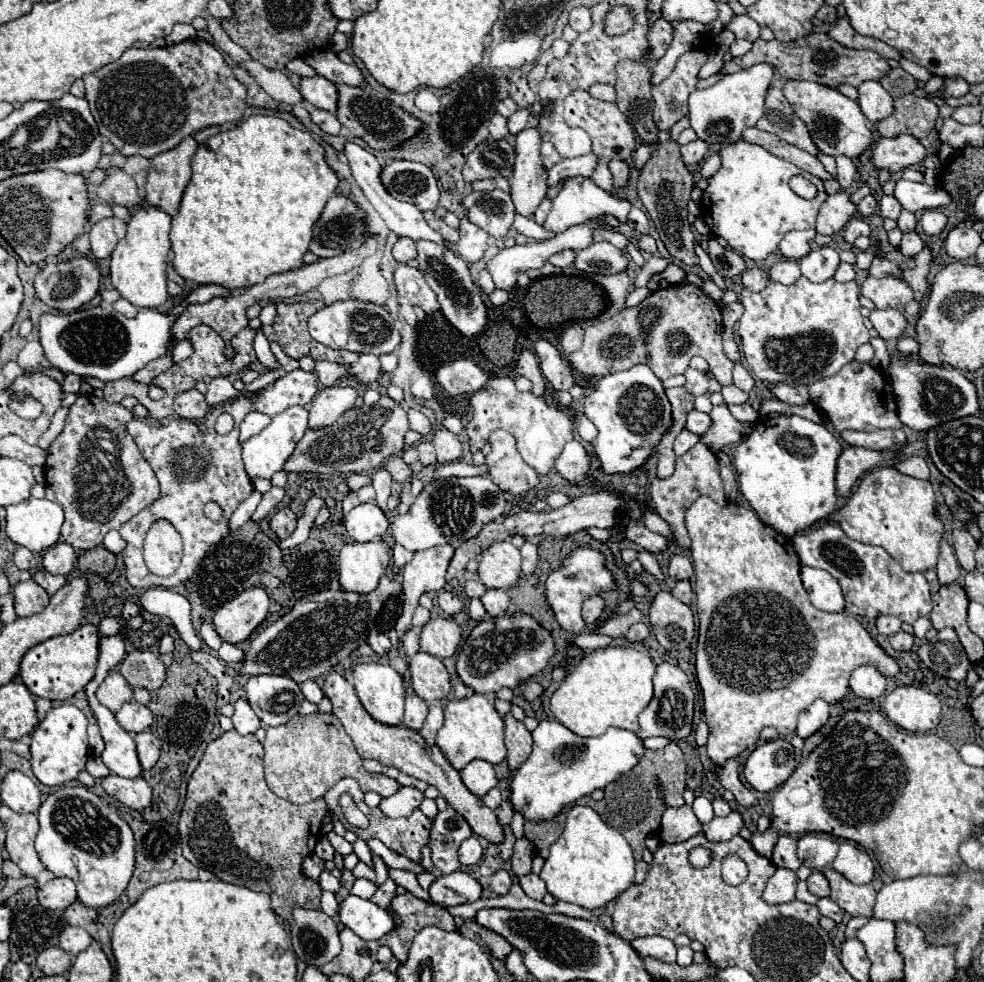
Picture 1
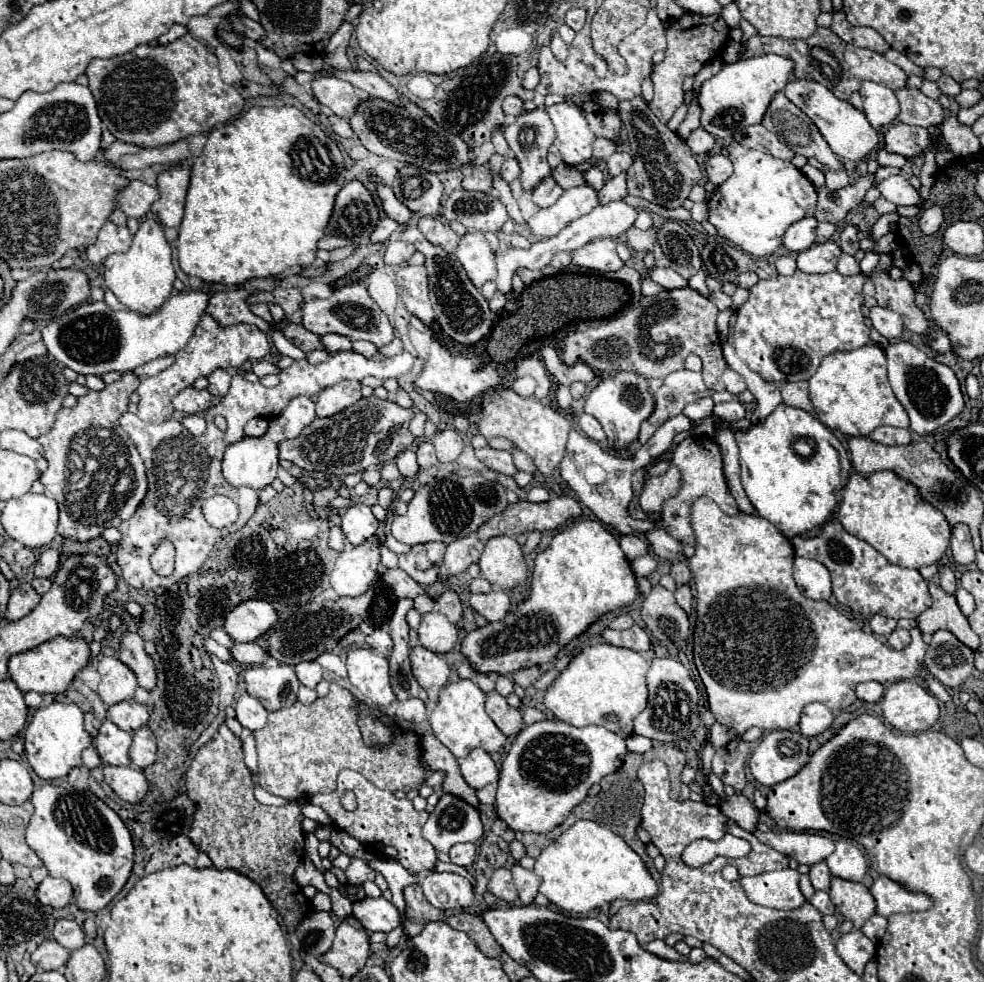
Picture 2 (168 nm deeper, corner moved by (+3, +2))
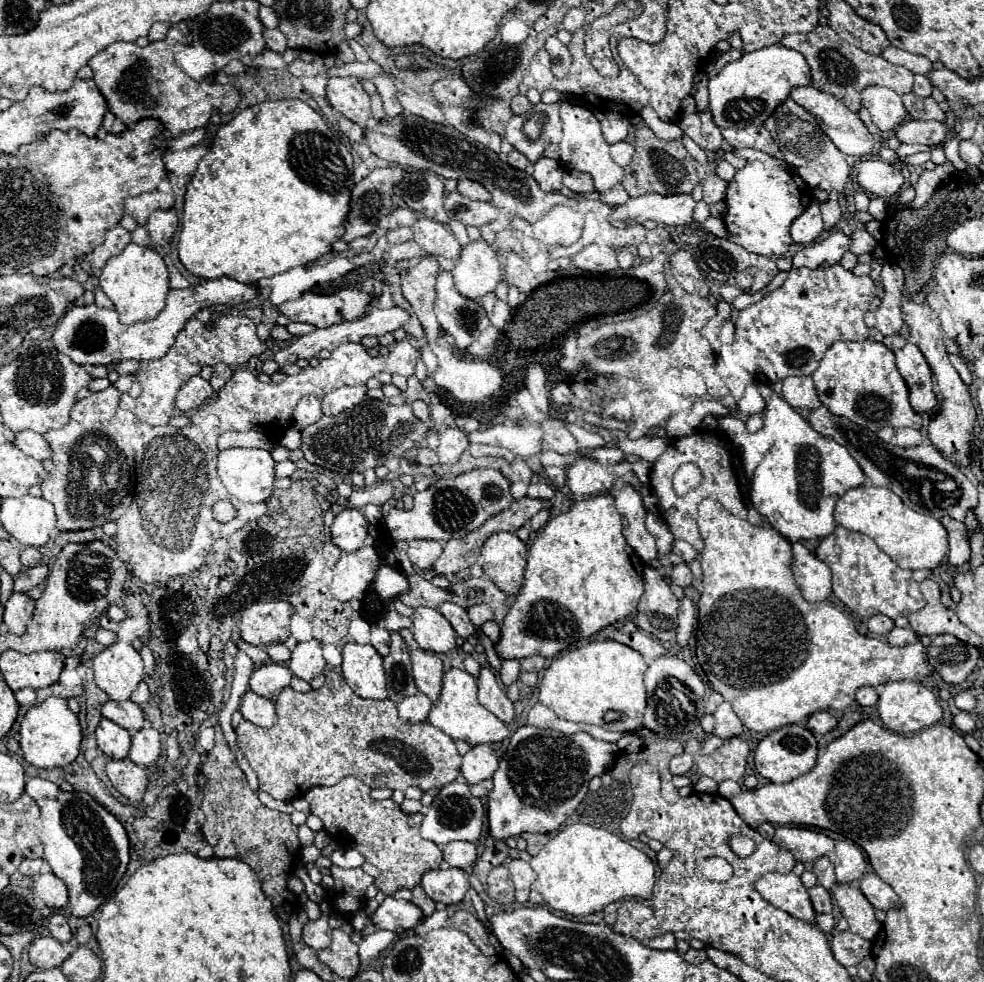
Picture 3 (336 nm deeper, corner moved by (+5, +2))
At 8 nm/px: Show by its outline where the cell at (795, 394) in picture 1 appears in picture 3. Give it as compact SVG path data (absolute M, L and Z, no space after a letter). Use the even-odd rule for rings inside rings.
M788 376L780 382L780 392L784 400L794 406L794 408L804 408L804 410L816 410L822 406L814 382L810 376Z

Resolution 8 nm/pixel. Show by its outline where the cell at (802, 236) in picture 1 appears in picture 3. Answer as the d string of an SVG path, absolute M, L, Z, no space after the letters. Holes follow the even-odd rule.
M812 202L808 206L808 210L804 210L804 214L800 214L800 218L796 218L796 222L792 222L790 234L792 234L794 242L810 244L822 234L822 230L824 230L824 226L822 226L818 202Z

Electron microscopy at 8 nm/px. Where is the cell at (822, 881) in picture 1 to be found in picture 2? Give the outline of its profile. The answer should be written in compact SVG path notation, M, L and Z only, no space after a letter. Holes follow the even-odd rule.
M826 862L812 864L812 866L810 866L810 872L808 872L808 876L810 876L810 882L812 882L814 890L828 890L832 874L830 874L830 870L828 870Z

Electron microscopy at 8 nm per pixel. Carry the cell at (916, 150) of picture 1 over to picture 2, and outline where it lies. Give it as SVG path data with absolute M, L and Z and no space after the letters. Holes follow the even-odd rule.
M892 122L884 132L884 150L890 154L900 154L912 158L930 148L930 136L926 128L908 126L902 122Z

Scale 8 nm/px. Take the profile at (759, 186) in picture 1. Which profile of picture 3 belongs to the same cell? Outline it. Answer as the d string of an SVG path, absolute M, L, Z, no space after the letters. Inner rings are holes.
M758 160L748 162L740 168L734 180L726 188L726 214L724 226L728 230L728 238L746 248L748 252L762 254L768 258L778 258L786 254L792 246L790 224L810 206L812 188L792 170L784 166L766 166Z

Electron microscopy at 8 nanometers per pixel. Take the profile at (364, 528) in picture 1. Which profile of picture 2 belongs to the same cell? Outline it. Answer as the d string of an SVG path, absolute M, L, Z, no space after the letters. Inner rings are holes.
M352 504L346 514L342 516L342 532L346 536L346 540L354 546L362 544L364 540L372 538L378 532L378 520L374 518L370 506L366 504Z

